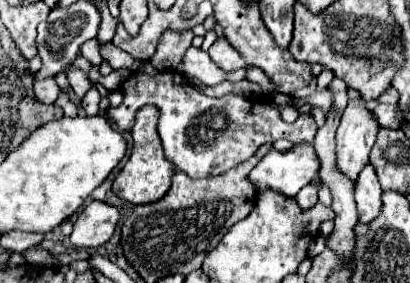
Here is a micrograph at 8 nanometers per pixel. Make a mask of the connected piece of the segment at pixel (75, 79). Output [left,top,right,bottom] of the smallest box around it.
[67,66,108,98]

